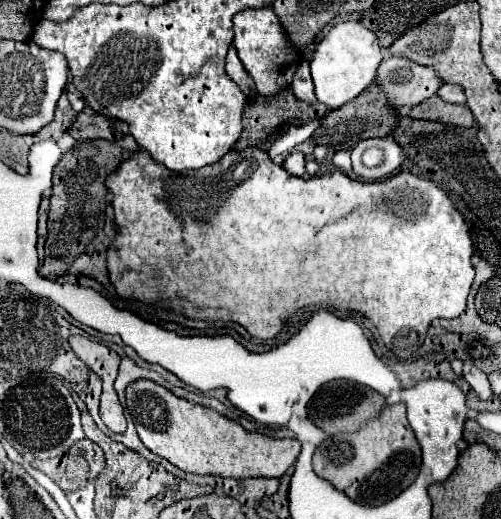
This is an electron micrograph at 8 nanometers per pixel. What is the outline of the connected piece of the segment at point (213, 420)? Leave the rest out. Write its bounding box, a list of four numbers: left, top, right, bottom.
[127,381,299,477]

